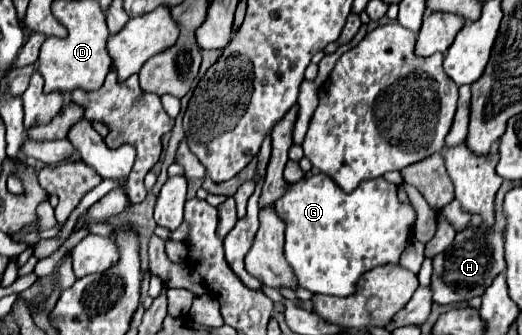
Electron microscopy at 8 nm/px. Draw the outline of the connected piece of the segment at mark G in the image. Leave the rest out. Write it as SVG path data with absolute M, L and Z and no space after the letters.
M313 174L311 178L295 182L285 196L275 202L275 208L285 220L285 260L293 268L299 286L329 296L349 296L355 292L355 284L363 272L387 262L397 264L415 220L413 206L401 204L395 184L385 178L365 180L351 194L345 194L327 174Z

